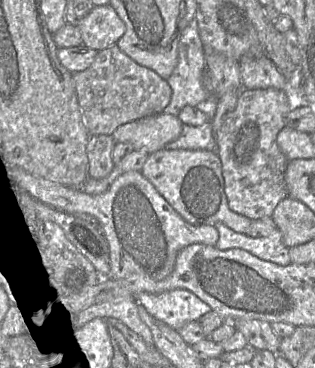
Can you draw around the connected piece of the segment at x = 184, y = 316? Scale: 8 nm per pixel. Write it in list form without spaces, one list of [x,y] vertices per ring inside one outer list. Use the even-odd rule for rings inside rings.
[[[173,289],[159,294],[140,293],[136,301],[152,317],[176,331],[211,311],[208,304],[186,289]]]

